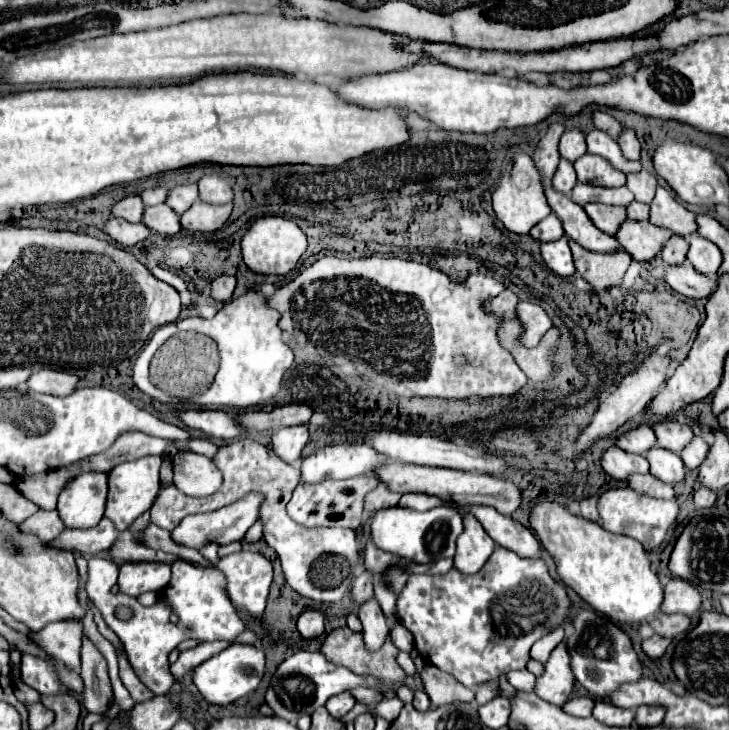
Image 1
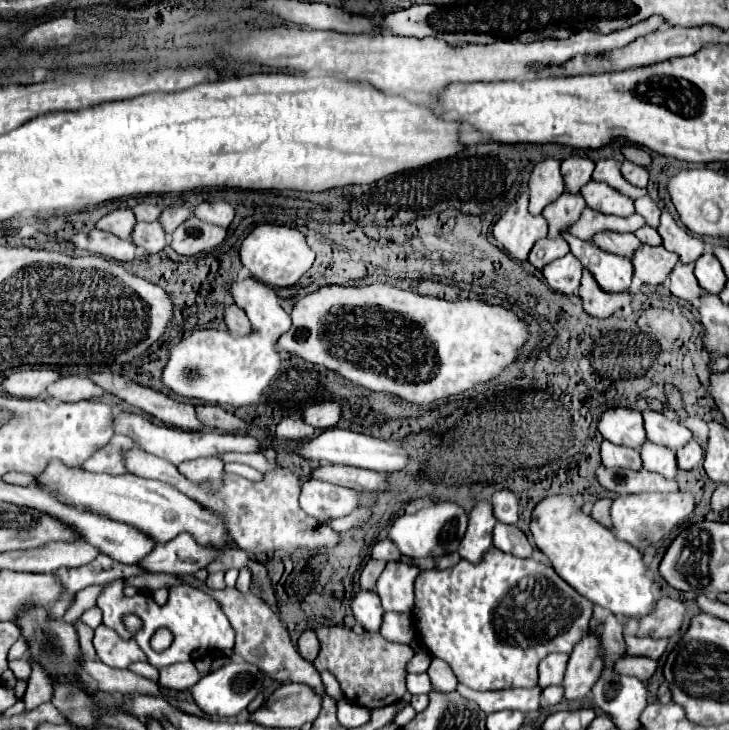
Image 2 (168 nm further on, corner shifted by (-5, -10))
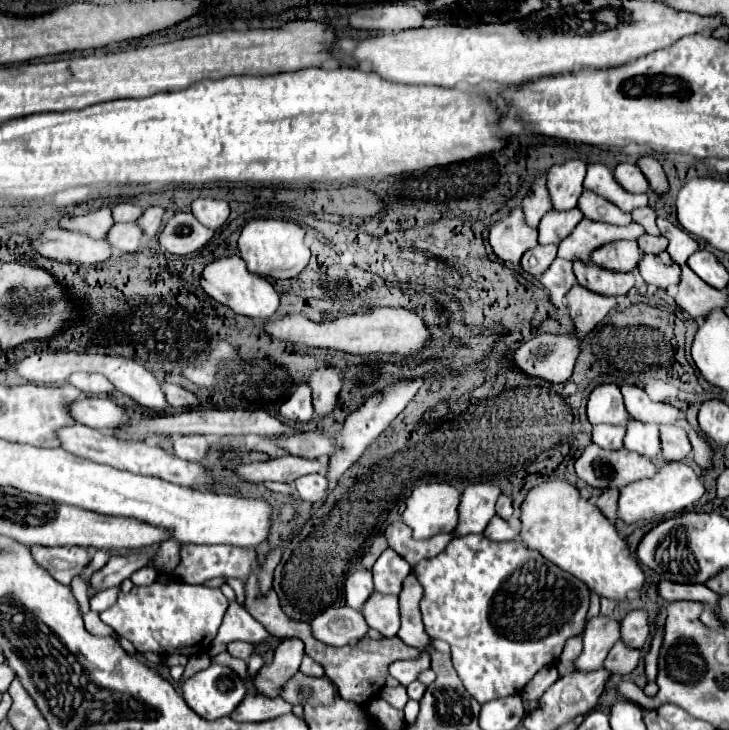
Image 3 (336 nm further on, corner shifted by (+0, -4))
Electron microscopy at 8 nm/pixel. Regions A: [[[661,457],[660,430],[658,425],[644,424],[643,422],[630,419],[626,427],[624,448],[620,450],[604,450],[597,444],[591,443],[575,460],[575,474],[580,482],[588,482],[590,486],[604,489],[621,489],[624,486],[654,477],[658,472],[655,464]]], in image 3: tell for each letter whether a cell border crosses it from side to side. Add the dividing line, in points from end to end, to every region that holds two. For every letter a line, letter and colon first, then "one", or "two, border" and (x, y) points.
A: two, border (624, 449), (636, 451), (654, 462)

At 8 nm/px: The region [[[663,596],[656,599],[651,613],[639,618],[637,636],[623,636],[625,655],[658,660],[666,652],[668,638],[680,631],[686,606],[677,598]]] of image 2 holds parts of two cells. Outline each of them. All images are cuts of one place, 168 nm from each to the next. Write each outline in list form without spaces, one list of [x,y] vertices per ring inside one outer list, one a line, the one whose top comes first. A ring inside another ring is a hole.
[[[663,595],[656,599],[653,611],[639,618],[637,636],[653,640],[668,639],[684,624],[686,606],[677,598]]]
[[[625,634],[625,655],[658,660],[667,648],[668,639],[653,640]]]

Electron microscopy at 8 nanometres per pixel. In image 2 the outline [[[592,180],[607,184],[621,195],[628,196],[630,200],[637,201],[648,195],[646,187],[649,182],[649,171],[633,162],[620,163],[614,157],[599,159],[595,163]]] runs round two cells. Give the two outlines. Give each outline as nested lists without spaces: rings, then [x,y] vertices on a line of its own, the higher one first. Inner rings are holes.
[[[613,158],[598,160],[595,163],[595,169],[592,180],[605,183],[610,188],[614,188],[621,195],[628,196],[630,200],[637,201],[642,196],[648,195],[646,188],[639,188],[627,182],[620,172],[620,162]]]
[[[624,161],[620,163],[620,172],[623,178],[639,188],[646,188],[649,182],[648,169],[637,166],[633,162]]]

